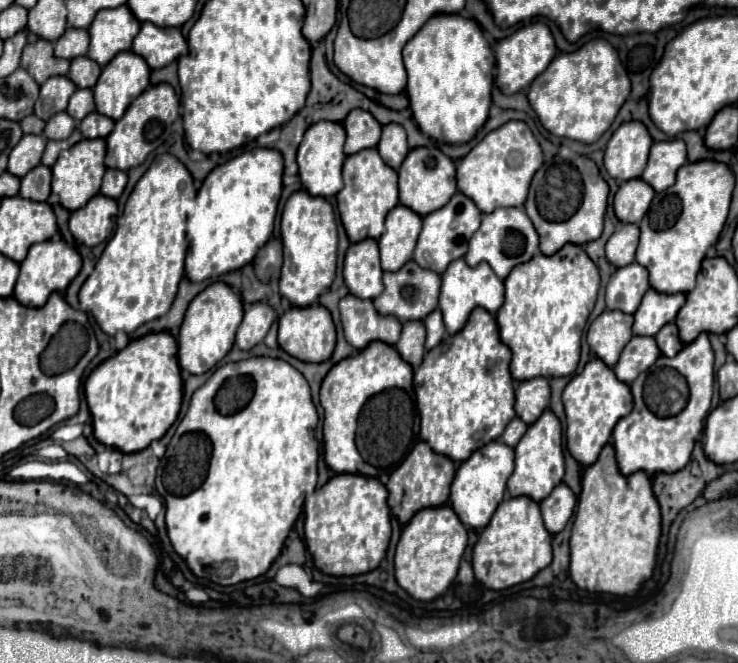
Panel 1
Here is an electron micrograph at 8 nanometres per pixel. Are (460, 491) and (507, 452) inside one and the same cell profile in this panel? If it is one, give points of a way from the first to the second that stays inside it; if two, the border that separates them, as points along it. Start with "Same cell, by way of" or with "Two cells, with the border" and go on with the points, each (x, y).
Same cell, by way of (457, 489), (462, 481), (483, 474)

